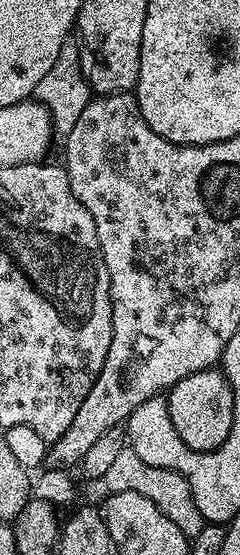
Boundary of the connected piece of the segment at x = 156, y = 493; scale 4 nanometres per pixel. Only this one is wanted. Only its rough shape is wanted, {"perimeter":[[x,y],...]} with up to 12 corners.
{"perimeter":[[123,449],[102,479],[138,491],[191,539],[205,519],[178,471]]}

